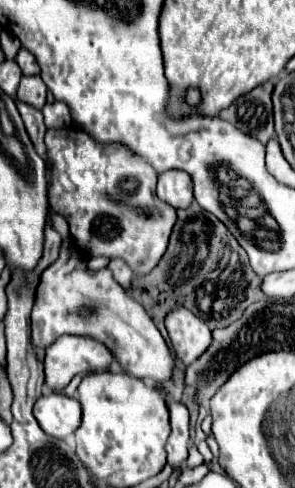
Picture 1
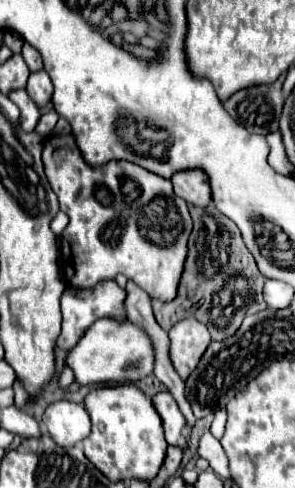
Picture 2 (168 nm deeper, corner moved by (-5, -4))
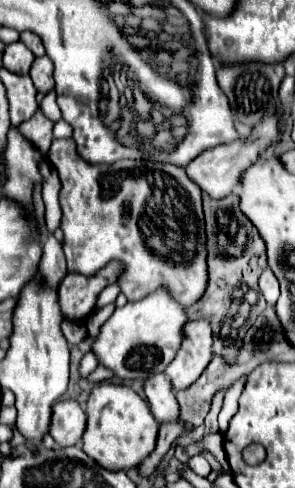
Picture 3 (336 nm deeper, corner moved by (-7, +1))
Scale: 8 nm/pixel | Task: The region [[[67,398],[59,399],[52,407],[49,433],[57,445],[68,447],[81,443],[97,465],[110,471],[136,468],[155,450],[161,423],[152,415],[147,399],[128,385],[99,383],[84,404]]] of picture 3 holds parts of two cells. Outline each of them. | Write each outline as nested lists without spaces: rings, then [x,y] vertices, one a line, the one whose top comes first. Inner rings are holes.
[[[111,382],[99,383],[83,406],[87,426],[81,445],[97,465],[110,471],[130,470],[138,467],[155,450],[161,423],[152,415],[147,399],[133,388]]]
[[[64,397],[52,407],[49,433],[59,446],[68,447],[81,443],[87,426],[84,406]]]

